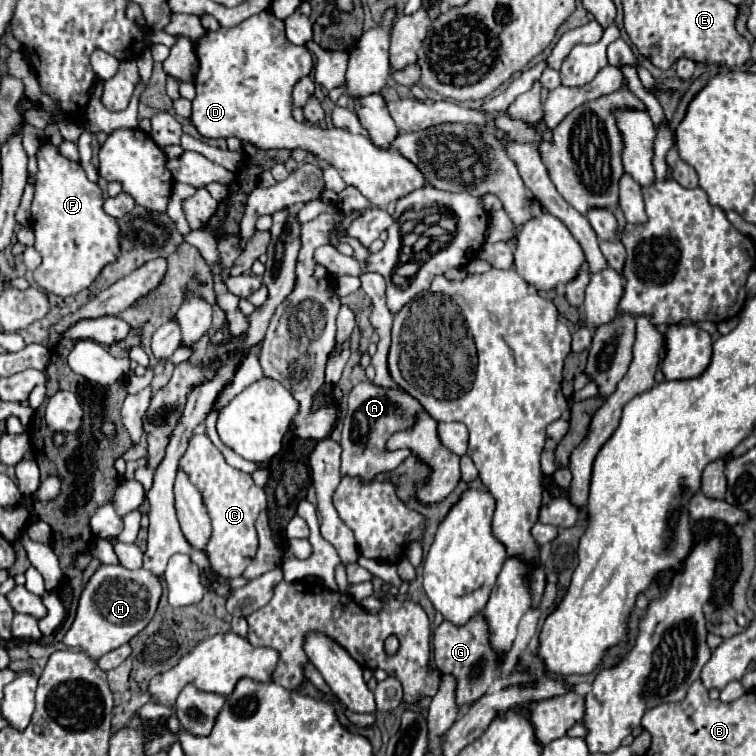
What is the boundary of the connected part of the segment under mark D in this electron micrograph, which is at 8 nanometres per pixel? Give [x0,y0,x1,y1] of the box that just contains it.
[189,10,425,208]

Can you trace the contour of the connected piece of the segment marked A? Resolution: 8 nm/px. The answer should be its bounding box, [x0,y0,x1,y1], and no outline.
[341,382,423,484]

